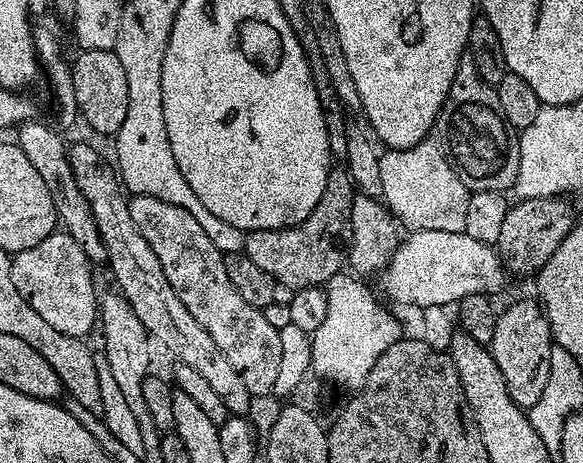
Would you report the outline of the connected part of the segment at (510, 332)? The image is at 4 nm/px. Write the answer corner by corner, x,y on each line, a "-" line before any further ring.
537,299
518,300
498,312
496,334
492,334
488,349
504,374
508,394
512,394
512,402
516,402
516,406
529,410
540,402
540,394
548,383
548,366
552,366
552,350
555,346
546,311

